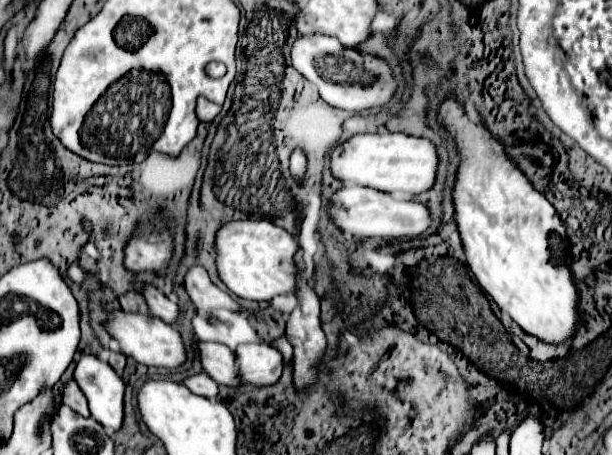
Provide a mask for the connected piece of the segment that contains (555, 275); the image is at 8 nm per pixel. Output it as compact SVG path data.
M447 99L441 105L439 119L453 131L461 149L461 167L455 181L455 219L465 245L469 267L479 287L505 311L525 333L537 337L547 345L563 345L577 335L577 327L583 323L579 313L579 287L571 271L569 239L565 223L559 219L555 207L537 193L527 177L505 155L503 145L487 133L481 125L469 121L461 103Z

